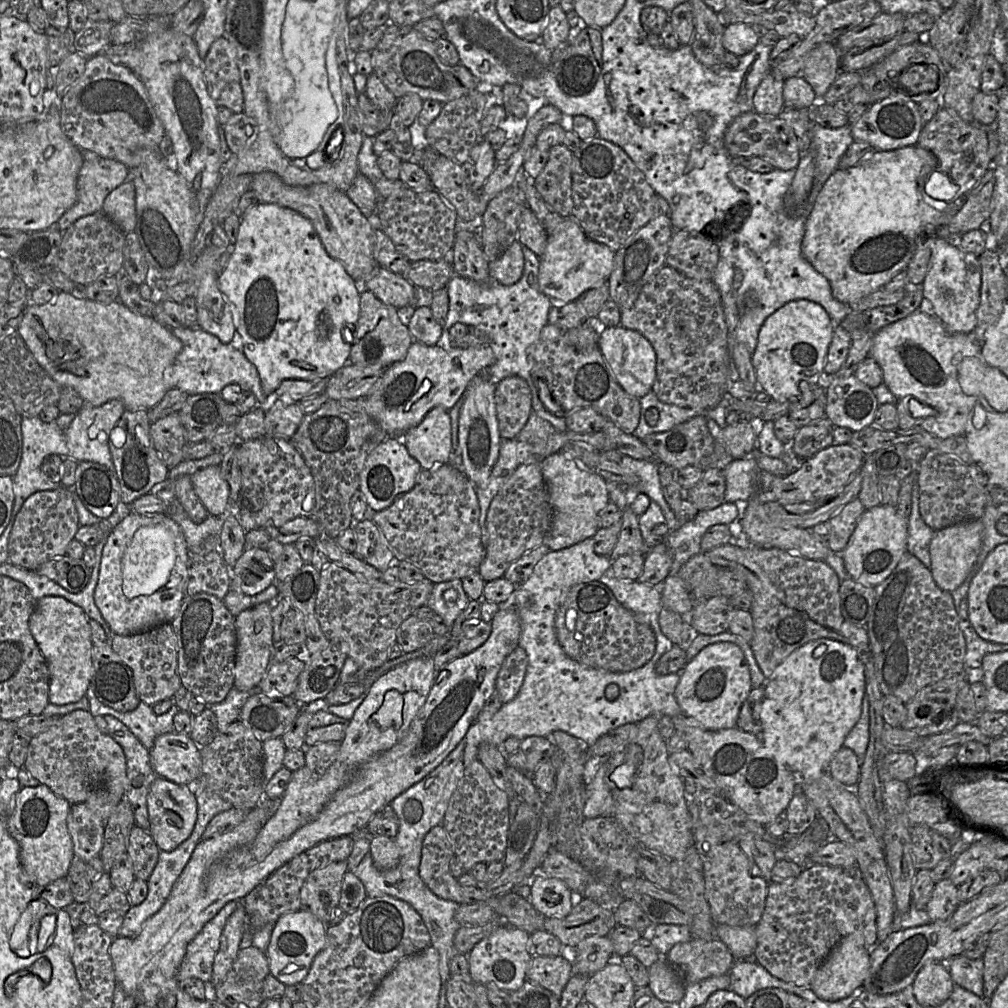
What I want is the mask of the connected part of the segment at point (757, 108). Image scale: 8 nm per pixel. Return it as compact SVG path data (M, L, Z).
M768 73L753 96L754 111L763 116L778 116L785 106L783 90L784 80Z

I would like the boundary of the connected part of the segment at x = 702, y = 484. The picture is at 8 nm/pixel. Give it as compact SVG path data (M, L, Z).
M722 469L703 471L700 481L688 490L688 500L699 511L711 510L725 502L726 481Z

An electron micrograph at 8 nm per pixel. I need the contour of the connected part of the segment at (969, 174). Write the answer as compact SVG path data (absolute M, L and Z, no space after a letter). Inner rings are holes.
M945 106L939 109L921 131L917 145L932 152L937 159L936 171L943 173L955 189L954 200L965 196L980 182L991 167L998 149L996 121L986 125L966 122Z

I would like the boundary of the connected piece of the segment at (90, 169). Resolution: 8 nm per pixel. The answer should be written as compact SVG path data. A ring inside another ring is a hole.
M84 153L84 163L77 177L77 200L57 222L64 232L78 219L102 211L107 195L129 178L129 169L123 163Z

